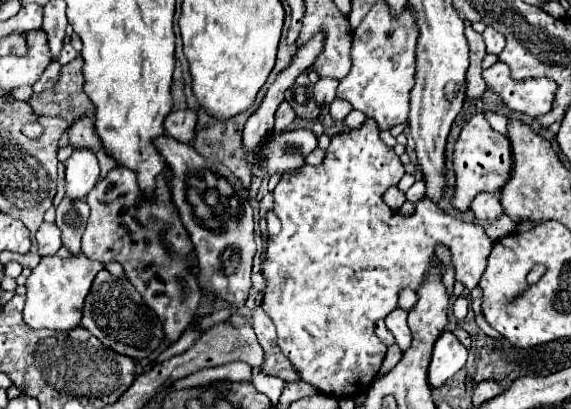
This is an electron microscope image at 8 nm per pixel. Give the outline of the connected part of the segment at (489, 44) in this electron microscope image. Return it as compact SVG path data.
M486 28L484 30L484 42L486 42L486 52L488 54L496 54L496 56L504 50L504 44L506 44L504 36L494 28Z

